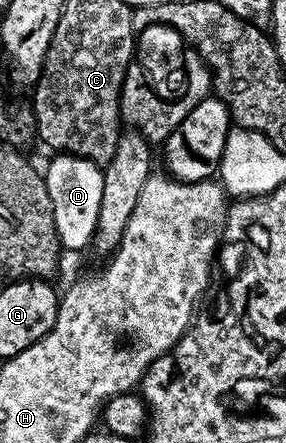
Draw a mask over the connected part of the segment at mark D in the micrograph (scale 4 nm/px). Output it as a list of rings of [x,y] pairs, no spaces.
[[[56,153],[55,159],[45,166],[49,200],[53,204],[53,220],[59,245],[64,251],[90,247],[97,228],[97,211],[101,208],[103,172],[94,162],[72,154]]]

